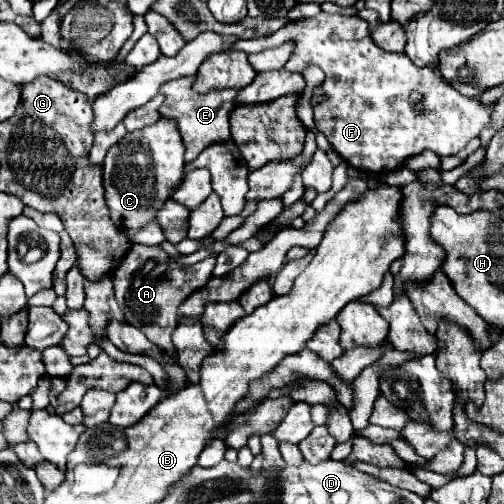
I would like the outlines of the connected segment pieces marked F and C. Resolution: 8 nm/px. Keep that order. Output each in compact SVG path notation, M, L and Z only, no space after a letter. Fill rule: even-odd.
M319 13L309 19L289 21L279 31L269 33L267 37L251 37L251 39L237 39L229 49L231 51L245 51L245 53L257 53L265 49L273 49L277 45L293 41L293 53L289 61L285 63L285 69L289 71L303 71L305 67L317 65L325 73L325 81L319 85L319 89L325 93L325 101L317 103L313 107L315 111L315 125L317 131L321 131L331 147L357 171L365 175L379 175L395 171L405 163L405 159L413 155L421 155L425 151L433 151L437 157L449 157L457 155L465 145L479 137L479 133L487 127L491 127L491 113L495 103L487 105L479 97L465 97L453 89L453 85L447 85L447 81L431 67L417 67L405 53L389 53L379 49L369 33L369 25L359 15L329 15ZM417 91L423 95L421 101L413 103L409 95Z
M159 119L155 125L127 133L117 145L113 145L103 161L103 187L105 201L109 205L111 221L133 243L133 235L157 217L173 189L183 179L183 153L179 131L173 121Z

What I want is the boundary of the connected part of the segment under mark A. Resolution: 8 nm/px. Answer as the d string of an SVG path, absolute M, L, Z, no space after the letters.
M133 245L133 249L123 257L117 271L113 273L115 297L121 305L125 321L137 325L143 333L147 333L149 341L153 341L165 355L175 359L171 335L177 327L177 309L193 291L205 287L213 275L213 267L215 261L209 259L183 267L173 263L159 245Z

